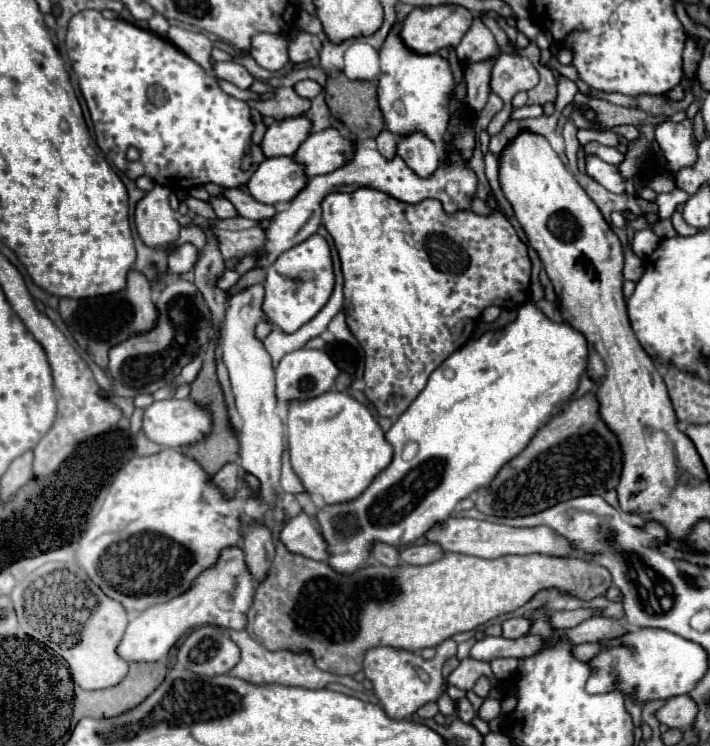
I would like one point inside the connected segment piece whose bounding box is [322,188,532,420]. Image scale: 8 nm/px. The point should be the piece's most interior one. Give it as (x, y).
(409, 315)

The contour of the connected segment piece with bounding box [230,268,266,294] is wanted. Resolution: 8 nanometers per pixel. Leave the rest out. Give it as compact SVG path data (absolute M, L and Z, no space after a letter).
M260 268L250 270L250 272L246 272L246 274L240 278L240 282L230 290L230 294L232 294L232 292L238 292L238 290L250 286L250 284L258 284L258 282L262 282L264 278L266 278L266 272L264 272L264 270L260 270Z

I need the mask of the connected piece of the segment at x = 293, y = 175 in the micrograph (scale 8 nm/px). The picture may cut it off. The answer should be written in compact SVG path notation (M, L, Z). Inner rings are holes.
M266 158L250 176L246 190L262 204L290 202L306 186L306 176L300 164L292 158Z

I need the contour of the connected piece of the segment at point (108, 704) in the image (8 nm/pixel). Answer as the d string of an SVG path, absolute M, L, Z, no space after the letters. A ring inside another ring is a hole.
M164 662L130 664L128 676L122 680L122 684L116 684L114 688L104 688L96 692L82 690L82 698L78 698L78 692L74 690L74 722L78 722L84 716L90 716L90 718L120 716L122 712L128 712L130 708L136 708L138 704L142 704L142 700L146 700L146 696L150 696L150 692L154 692L154 688L158 688L158 684L162 684L164 678L166 678Z

